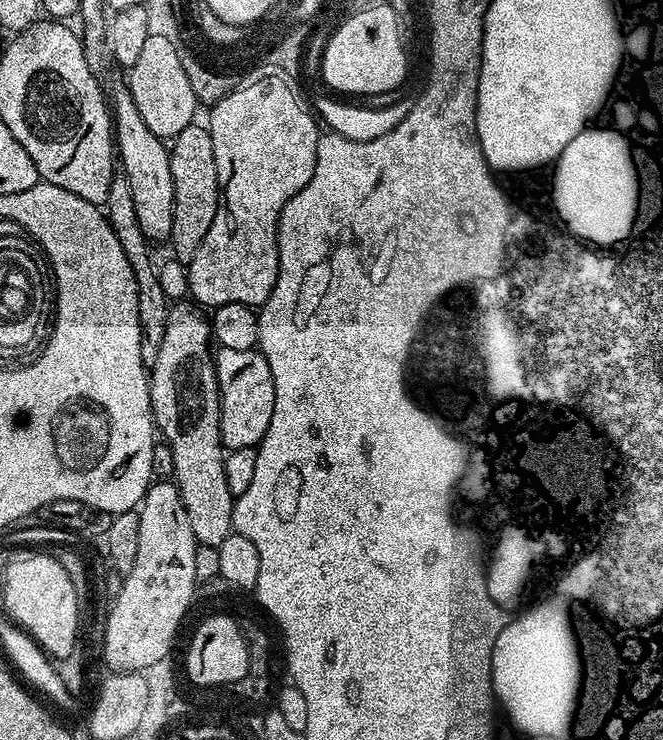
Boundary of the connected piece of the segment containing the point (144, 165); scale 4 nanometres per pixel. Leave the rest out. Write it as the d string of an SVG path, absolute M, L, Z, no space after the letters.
M120 86L110 92L110 111L114 127L114 151L119 167L130 182L130 194L134 198L134 210L138 213L138 226L142 226L149 241L167 241L172 234L174 218L174 178L170 174L169 145L159 136L155 136L146 126L134 98L126 86Z

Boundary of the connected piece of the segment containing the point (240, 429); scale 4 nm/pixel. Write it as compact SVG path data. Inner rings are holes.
M217 347L214 352L216 377L220 387L220 437L225 449L256 448L270 430L270 418L274 418L274 374L270 374L270 362L256 348L250 350L226 350Z

